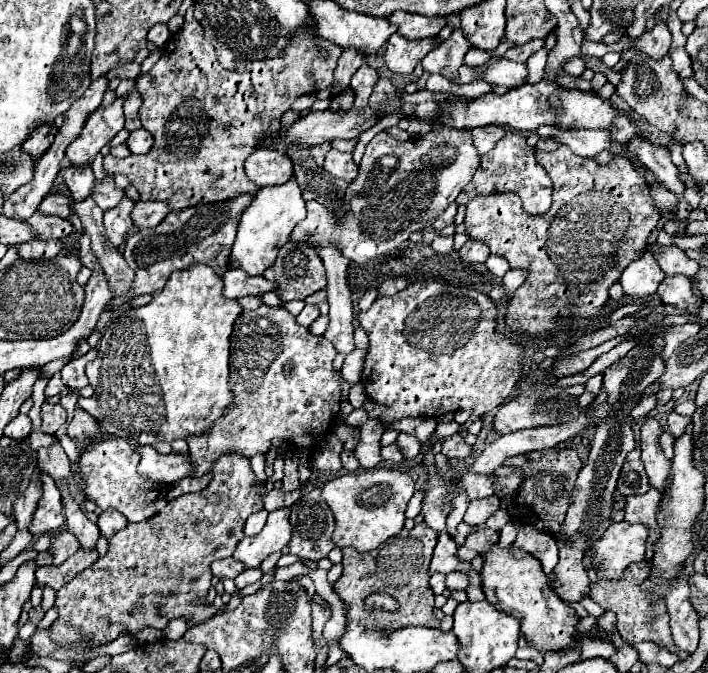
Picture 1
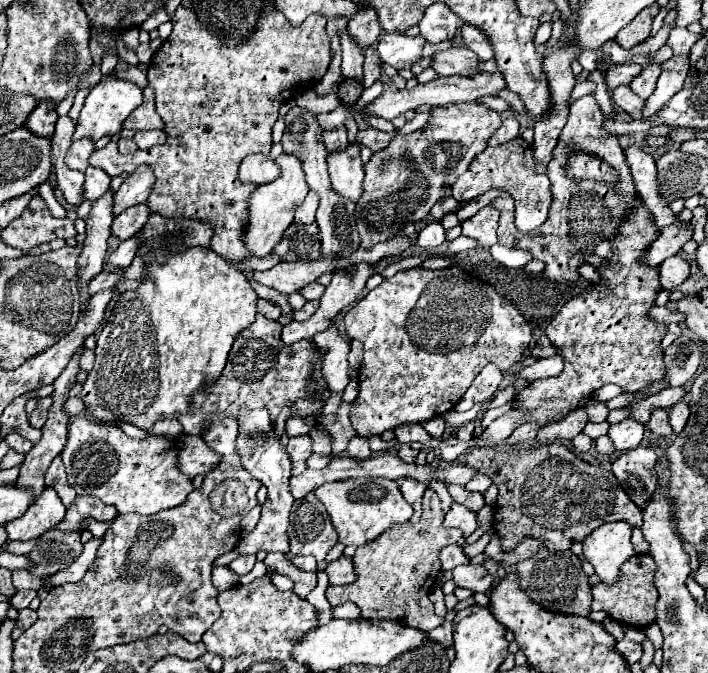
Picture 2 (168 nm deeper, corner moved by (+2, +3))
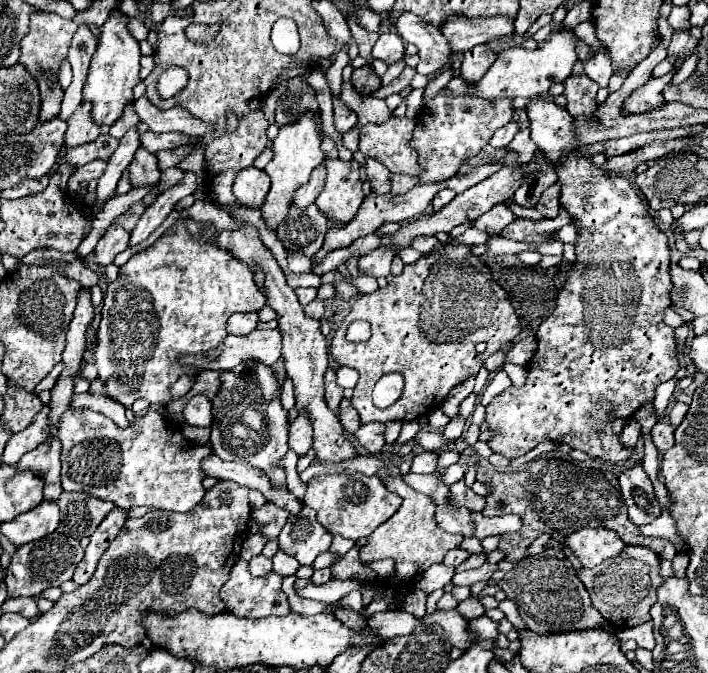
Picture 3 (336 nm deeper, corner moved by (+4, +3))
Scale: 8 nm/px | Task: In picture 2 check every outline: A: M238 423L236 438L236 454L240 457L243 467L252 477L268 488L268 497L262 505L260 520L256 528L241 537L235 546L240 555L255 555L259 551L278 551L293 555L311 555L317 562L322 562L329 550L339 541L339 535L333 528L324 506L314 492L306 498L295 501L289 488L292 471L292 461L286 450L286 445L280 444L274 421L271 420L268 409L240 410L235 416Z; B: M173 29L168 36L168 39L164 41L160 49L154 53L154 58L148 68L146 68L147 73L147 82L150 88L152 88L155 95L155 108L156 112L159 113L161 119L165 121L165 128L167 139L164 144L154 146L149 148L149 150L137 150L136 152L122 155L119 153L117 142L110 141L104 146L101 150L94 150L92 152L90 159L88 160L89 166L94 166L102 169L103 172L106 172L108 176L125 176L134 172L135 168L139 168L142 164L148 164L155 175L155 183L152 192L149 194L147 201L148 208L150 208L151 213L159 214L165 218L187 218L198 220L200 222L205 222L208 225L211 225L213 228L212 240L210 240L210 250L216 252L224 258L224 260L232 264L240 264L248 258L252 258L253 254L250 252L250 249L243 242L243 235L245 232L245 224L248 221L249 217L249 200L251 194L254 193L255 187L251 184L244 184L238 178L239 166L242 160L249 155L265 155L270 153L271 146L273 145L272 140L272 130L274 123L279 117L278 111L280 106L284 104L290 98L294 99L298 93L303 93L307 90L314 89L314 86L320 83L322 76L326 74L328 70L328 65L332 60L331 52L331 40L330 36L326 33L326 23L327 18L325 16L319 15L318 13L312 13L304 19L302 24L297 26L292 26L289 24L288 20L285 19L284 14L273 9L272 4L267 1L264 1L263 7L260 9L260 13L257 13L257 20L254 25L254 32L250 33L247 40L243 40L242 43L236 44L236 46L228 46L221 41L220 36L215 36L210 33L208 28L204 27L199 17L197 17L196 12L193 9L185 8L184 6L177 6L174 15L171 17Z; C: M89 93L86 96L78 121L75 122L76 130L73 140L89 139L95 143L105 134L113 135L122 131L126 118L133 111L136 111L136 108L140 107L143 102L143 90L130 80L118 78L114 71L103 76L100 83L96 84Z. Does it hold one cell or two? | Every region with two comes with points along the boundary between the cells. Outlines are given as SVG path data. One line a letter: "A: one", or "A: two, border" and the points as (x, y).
A: two, border (295, 501), (290, 508), (286, 531), (289, 551)
B: one
C: one

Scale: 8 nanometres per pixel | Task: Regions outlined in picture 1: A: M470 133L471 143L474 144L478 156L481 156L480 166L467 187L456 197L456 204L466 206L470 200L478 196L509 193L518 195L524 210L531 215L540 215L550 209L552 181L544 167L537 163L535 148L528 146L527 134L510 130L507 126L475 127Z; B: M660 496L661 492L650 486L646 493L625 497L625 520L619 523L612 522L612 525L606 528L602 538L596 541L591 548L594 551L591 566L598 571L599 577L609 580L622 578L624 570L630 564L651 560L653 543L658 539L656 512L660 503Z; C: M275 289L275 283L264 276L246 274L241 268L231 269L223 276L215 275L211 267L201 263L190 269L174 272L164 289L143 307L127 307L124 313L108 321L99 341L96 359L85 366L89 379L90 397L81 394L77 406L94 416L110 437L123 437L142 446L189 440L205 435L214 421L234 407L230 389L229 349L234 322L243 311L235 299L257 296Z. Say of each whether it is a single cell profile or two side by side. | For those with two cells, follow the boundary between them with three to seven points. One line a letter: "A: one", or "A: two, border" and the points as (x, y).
A: two, border (510, 130), (490, 150), (480, 155)
B: two, border (624, 520), (642, 522), (647, 526), (646, 559)
C: two, border (221, 276), (221, 294), (226, 298), (234, 300)

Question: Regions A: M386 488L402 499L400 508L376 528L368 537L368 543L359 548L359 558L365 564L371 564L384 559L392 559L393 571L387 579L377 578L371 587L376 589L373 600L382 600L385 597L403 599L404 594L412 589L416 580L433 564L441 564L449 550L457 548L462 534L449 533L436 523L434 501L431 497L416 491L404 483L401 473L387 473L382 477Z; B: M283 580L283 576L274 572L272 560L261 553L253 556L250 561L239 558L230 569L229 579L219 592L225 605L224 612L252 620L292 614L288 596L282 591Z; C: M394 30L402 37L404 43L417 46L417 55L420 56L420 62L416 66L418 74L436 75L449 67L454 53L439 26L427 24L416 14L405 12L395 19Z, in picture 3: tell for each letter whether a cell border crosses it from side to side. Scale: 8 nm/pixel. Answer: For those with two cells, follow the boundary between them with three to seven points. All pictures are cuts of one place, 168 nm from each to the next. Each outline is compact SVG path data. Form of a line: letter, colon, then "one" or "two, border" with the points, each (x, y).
A: one
B: two, border (247, 561), (247, 569), (256, 576), (263, 575), (272, 569)
C: one

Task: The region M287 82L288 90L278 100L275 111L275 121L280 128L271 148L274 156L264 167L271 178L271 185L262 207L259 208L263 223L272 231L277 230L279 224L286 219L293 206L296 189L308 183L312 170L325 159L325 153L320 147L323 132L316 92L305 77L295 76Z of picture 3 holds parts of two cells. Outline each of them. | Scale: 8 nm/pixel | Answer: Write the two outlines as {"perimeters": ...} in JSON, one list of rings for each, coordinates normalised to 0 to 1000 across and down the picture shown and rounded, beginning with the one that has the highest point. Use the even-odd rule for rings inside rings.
{"perimeters":[[[[417,113],[407,120],[405,137],[393,149],[390,158],[390,184],[405,187],[421,181],[427,172],[438,168],[442,172],[448,195],[455,195],[455,180],[449,160],[446,137],[431,114]]],[[[438,168],[427,172],[421,181],[394,190],[394,199],[386,208],[384,226],[387,232],[381,242],[373,248],[373,254],[383,264],[383,275],[366,309],[371,331],[384,343],[393,340],[398,328],[404,325],[410,308],[414,306],[414,294],[418,281],[432,275],[438,266],[438,257],[459,236],[459,227],[453,223],[456,196],[448,195],[442,172]]]]}

